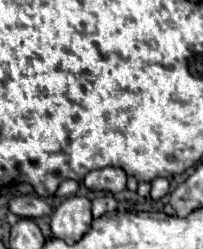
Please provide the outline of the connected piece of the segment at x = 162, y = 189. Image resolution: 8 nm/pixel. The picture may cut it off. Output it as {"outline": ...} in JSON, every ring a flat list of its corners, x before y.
{"outline":[[156,178,152,182,152,190,150,190,150,198,152,200,160,200,162,196,168,194,168,180,166,178]]}

